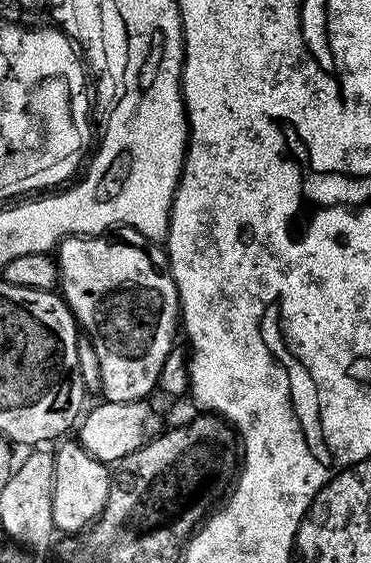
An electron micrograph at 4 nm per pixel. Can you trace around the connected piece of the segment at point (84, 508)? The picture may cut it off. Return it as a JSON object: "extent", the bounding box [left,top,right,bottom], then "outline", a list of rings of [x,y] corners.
{"extent":[53,440,113,535],"outline":[[[64,440],[55,455],[55,490],[53,491],[53,519],[56,530],[75,535],[98,519],[106,507],[113,473],[104,462],[98,461],[78,440]]]}

